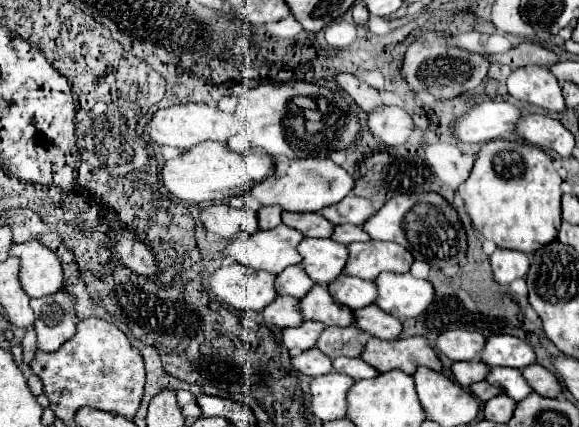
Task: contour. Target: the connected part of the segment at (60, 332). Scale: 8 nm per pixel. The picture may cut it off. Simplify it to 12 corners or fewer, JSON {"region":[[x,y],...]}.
{"region":[[65,290],[31,300],[37,348],[55,352],[75,334]]}

